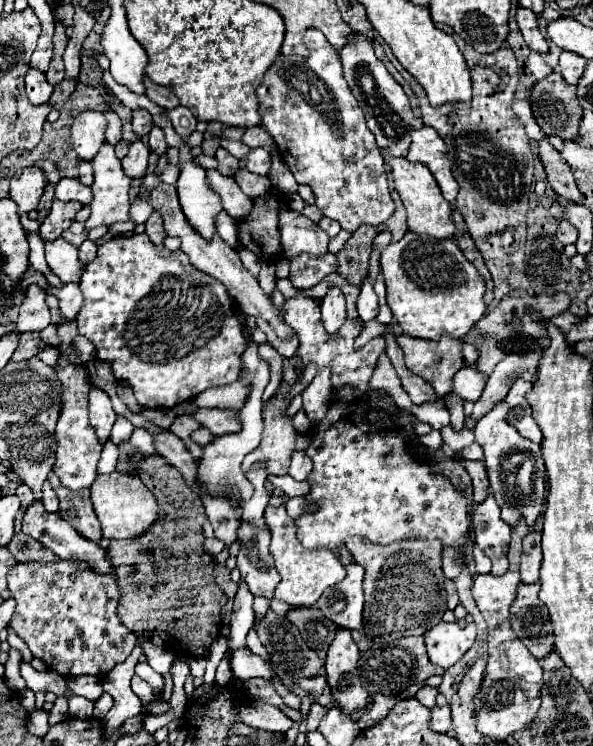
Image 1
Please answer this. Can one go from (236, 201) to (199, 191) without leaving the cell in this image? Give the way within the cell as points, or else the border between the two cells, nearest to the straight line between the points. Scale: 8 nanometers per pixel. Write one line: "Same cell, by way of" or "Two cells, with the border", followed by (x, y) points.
Two cells, with the border (205, 170), (207, 184), (220, 198), (223, 209)

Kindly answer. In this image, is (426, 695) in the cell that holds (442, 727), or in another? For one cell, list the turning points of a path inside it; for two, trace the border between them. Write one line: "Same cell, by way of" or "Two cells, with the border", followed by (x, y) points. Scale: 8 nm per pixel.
Two cells, with the border (431, 709), (433, 707), (433, 704), (435, 704), (436, 702), (436, 697), (439, 692)

